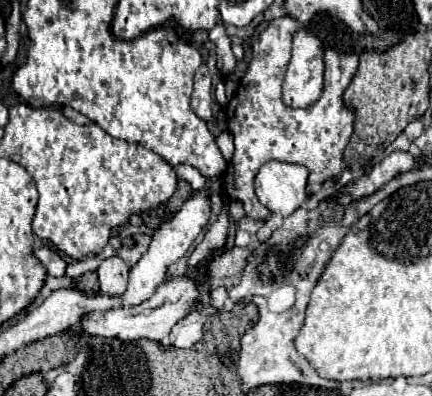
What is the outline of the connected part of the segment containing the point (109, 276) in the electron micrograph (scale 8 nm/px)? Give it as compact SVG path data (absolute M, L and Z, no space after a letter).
M117 255L109 257L109 259L103 259L99 269L97 269L97 273L99 273L99 283L101 283L103 293L121 295L125 291L129 267Z

